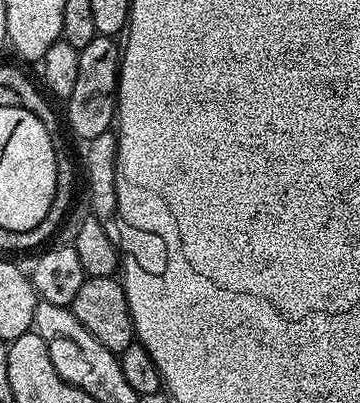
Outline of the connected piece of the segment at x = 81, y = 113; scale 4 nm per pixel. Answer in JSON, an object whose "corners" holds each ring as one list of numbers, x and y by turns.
{"corners":[[96,36,88,47,78,50,80,59,80,71,76,71,76,87,72,87,72,95,65,102,66,119,64,121,70,124,70,129,78,137,83,137,83,142,88,143,96,139,96,135,104,135,115,124,116,110,119,103,118,96,118,70,122,63,122,50,119,42,113,37]]}

